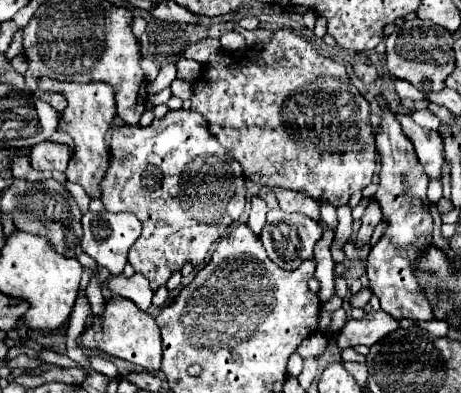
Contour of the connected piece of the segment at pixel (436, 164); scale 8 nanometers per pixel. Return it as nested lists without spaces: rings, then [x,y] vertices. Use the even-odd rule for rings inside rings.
[[[397,114],[397,120],[403,128],[403,134],[413,142],[415,154],[425,168],[425,174],[433,180],[441,180],[443,166],[443,138],[427,128],[421,128],[407,114]]]

